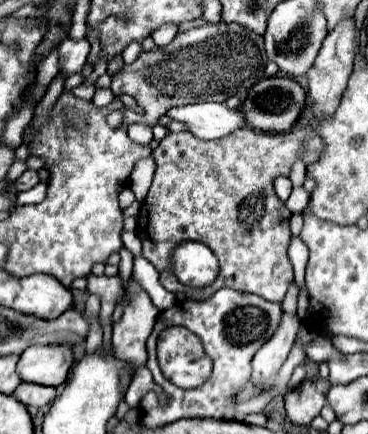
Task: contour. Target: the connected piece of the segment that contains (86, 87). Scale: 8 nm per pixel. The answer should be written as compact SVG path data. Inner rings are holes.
M81 84L81 86L73 88L71 92L73 92L73 94L77 96L77 98L91 101L94 96L95 90L97 90L97 86L95 86L95 84Z

